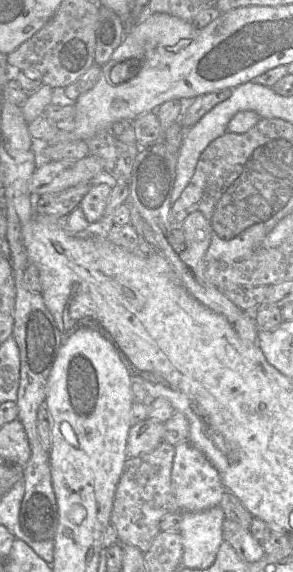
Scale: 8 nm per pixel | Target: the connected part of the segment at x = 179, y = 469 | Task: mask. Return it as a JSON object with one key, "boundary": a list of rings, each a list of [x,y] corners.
{"boundary":[[[188,440],[180,442],[174,447],[171,482],[180,512],[199,512],[219,506],[225,488],[215,466],[202,451]]]}

